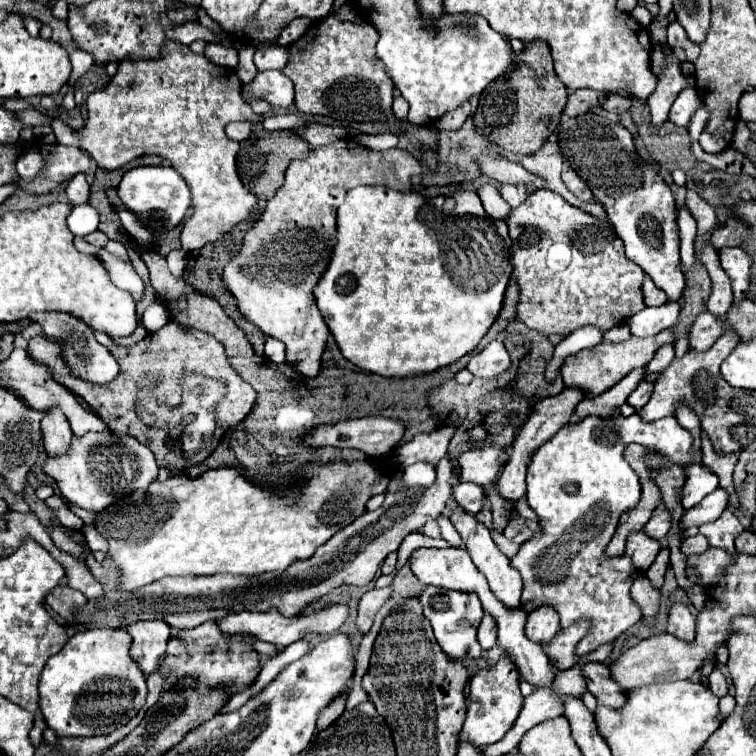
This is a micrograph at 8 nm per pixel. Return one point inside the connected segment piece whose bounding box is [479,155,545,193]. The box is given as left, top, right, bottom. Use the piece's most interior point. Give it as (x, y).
(503, 171)

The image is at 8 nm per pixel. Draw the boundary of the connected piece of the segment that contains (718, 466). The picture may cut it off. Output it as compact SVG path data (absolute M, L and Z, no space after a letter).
M701 433L701 451L703 451L703 463L705 463L705 467L709 467L719 477L719 485L723 489L729 489L731 491L731 505L737 507L739 501L737 501L735 489L733 489L733 481L731 481L731 475L733 475L733 467L737 463L737 457L733 457L733 455L719 457L713 451L713 445L711 445L711 439L707 437L707 433Z

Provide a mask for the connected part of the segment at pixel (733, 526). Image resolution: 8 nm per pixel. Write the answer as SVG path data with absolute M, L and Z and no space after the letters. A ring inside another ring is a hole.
M725 509L717 521L699 527L699 533L709 541L709 547L721 547L731 555L735 553L735 537L741 531L743 525L739 523L739 519L733 515L731 509Z

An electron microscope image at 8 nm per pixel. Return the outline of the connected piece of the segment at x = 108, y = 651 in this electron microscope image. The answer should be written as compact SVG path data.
M101 629L75 633L59 655L53 655L39 681L39 709L47 725L59 737L93 737L113 733L145 705L145 675L131 661L131 635L125 629Z

